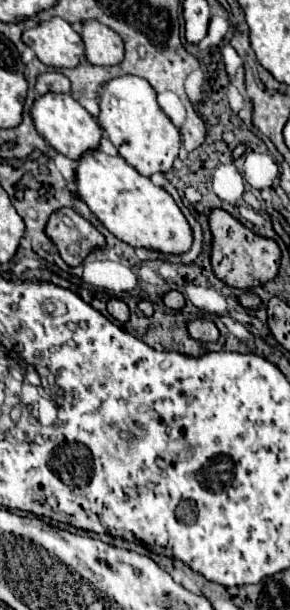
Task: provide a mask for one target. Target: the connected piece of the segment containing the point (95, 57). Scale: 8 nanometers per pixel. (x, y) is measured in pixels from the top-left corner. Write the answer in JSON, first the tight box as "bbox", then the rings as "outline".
{"bbox":[80,20,124,66],"outline":[[[84,20],[80,30],[86,58],[98,66],[114,66],[124,58],[124,42],[118,32],[98,20]]]}

